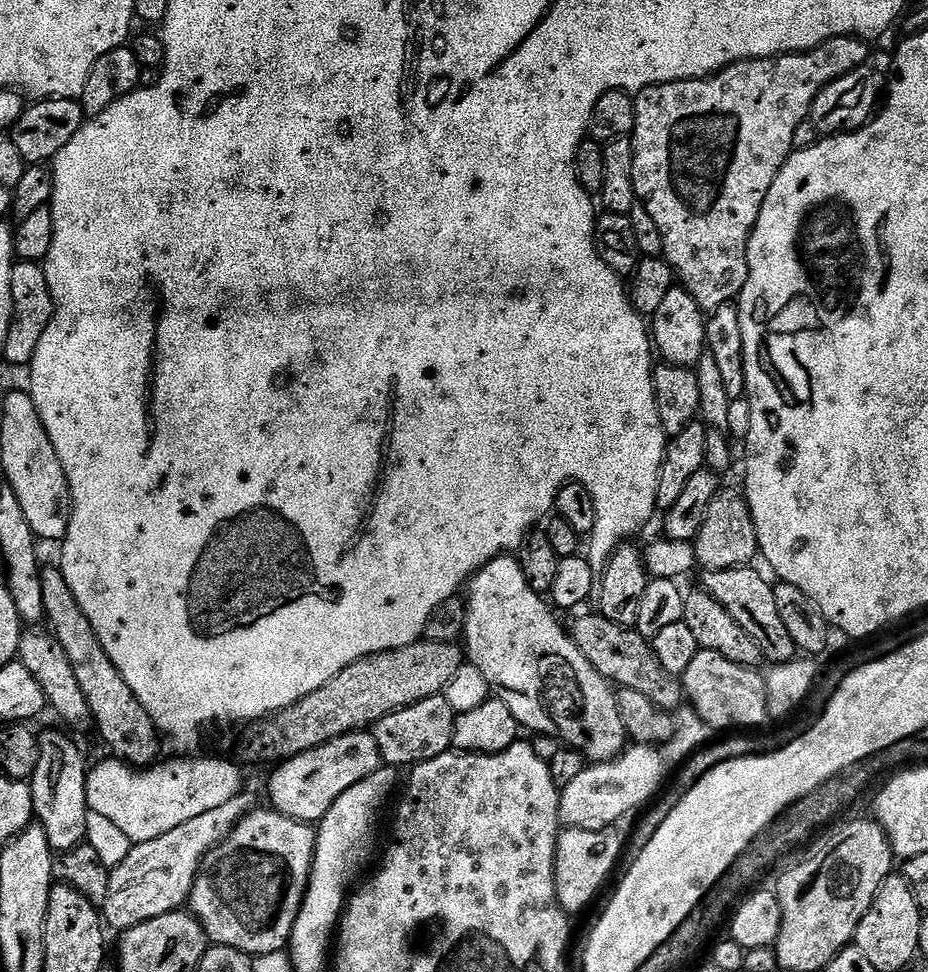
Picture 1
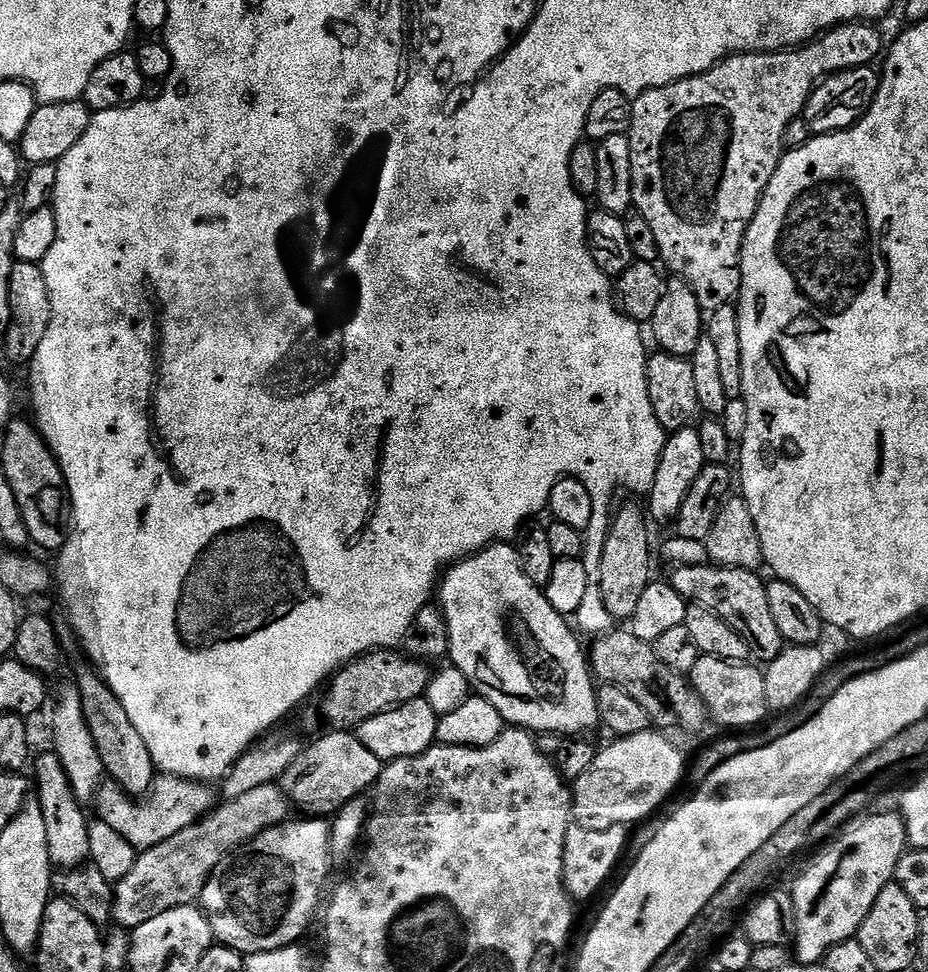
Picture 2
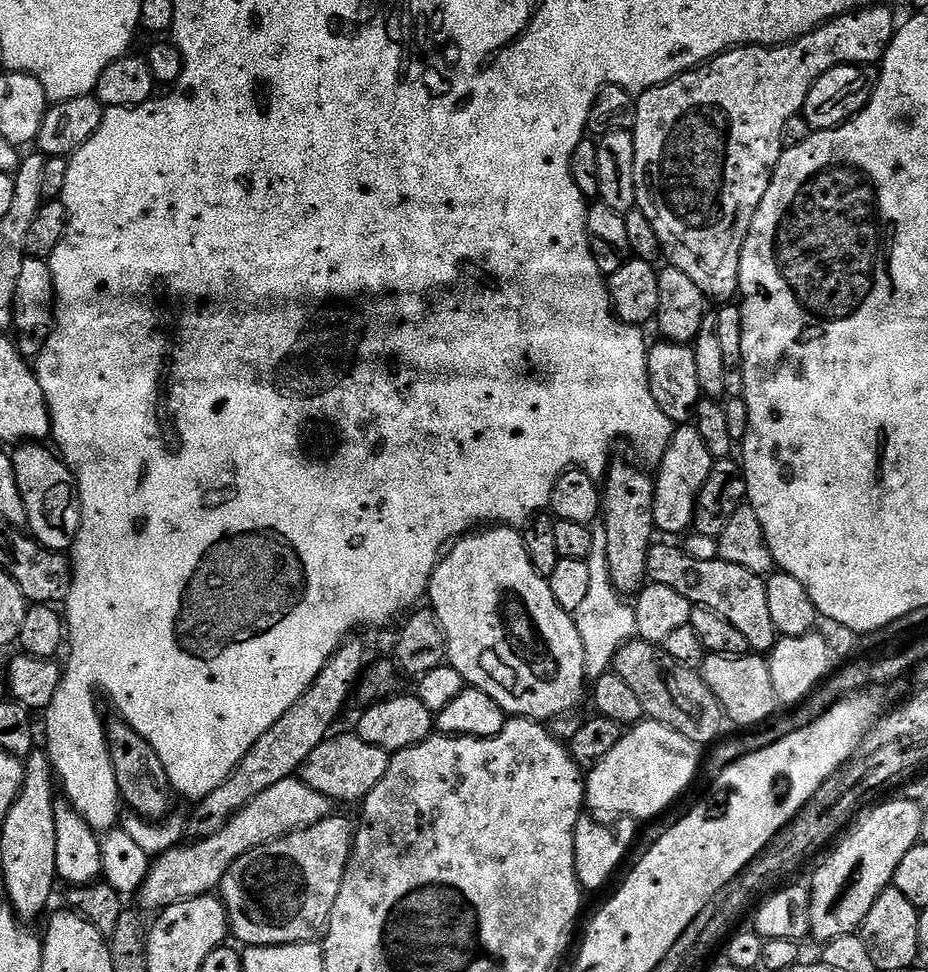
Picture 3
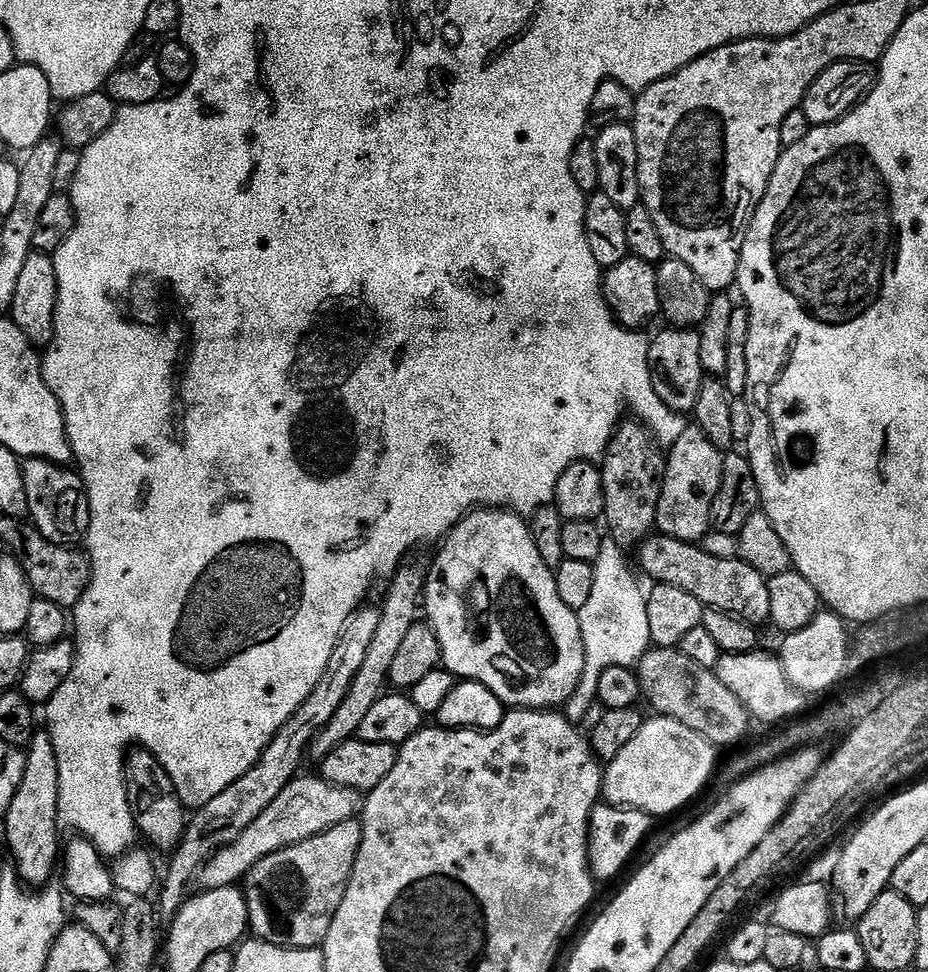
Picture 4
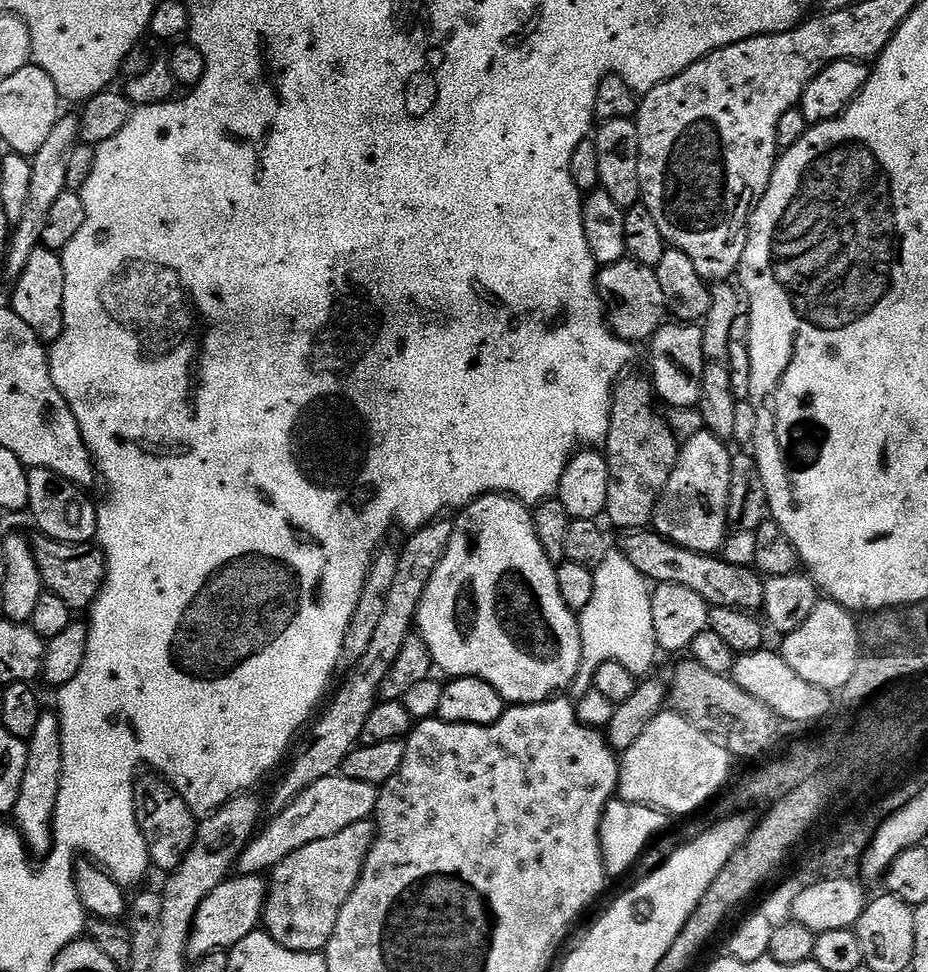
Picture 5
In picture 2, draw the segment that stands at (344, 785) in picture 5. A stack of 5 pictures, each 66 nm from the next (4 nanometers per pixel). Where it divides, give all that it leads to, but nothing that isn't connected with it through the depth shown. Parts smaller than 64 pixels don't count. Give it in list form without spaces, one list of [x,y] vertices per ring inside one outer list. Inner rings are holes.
[[[279,783],[258,786],[224,803],[174,837],[137,855],[130,872],[114,884],[116,901],[112,914],[119,927],[131,930],[142,926],[142,922],[150,922],[150,918],[158,918],[158,914],[166,914],[166,910],[199,901],[210,874],[224,859],[240,845],[267,828],[283,824],[290,816],[290,801]]]

